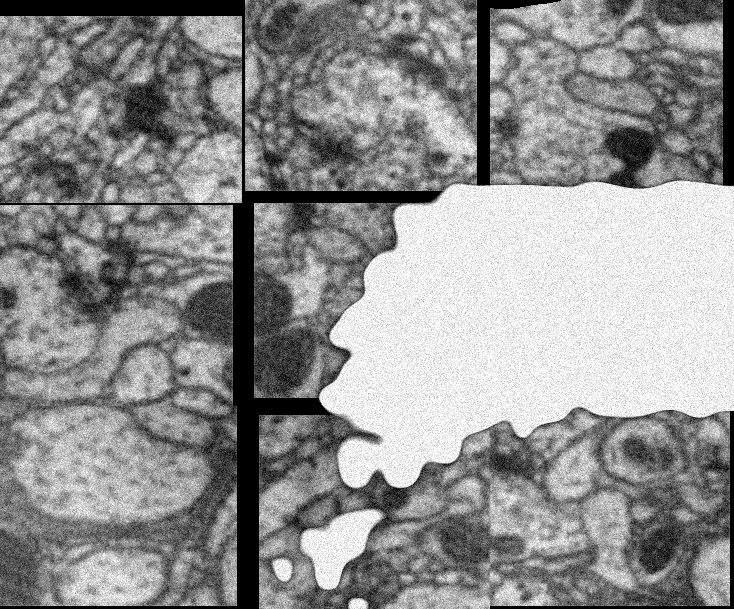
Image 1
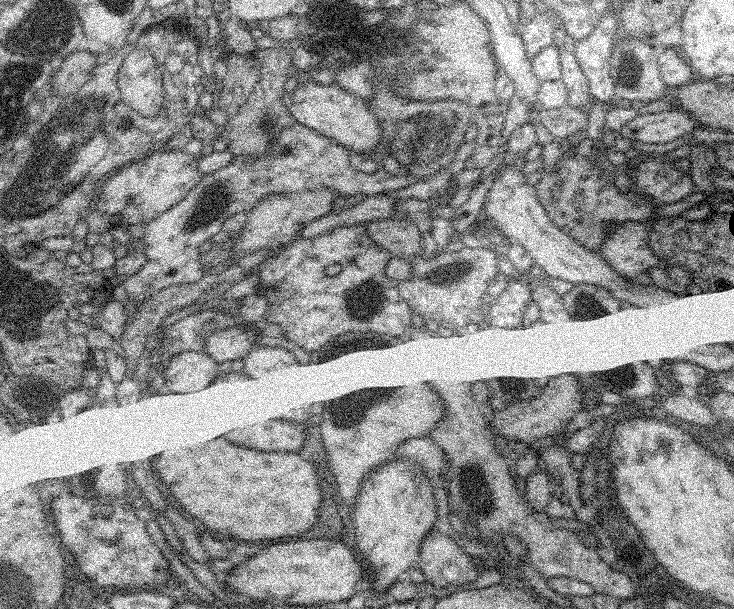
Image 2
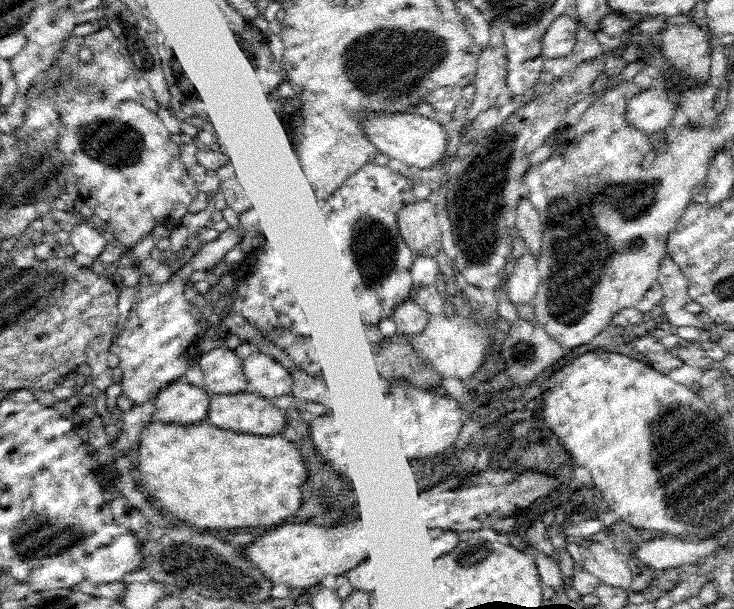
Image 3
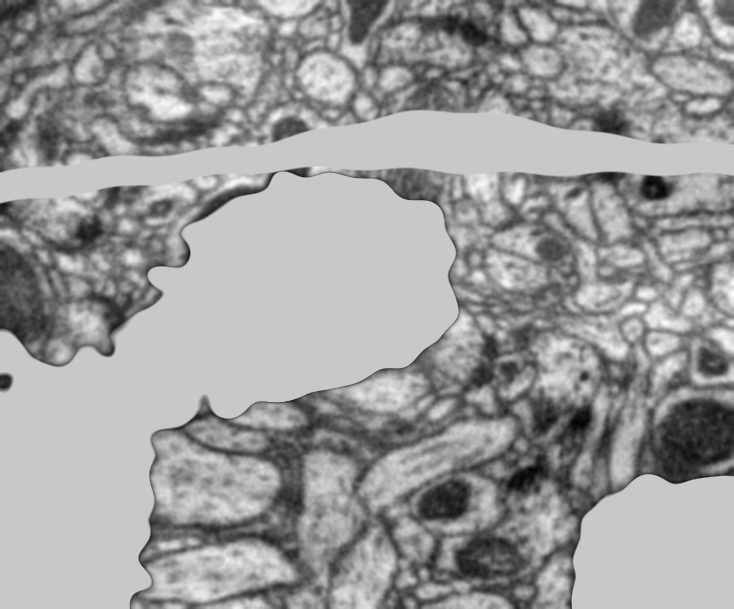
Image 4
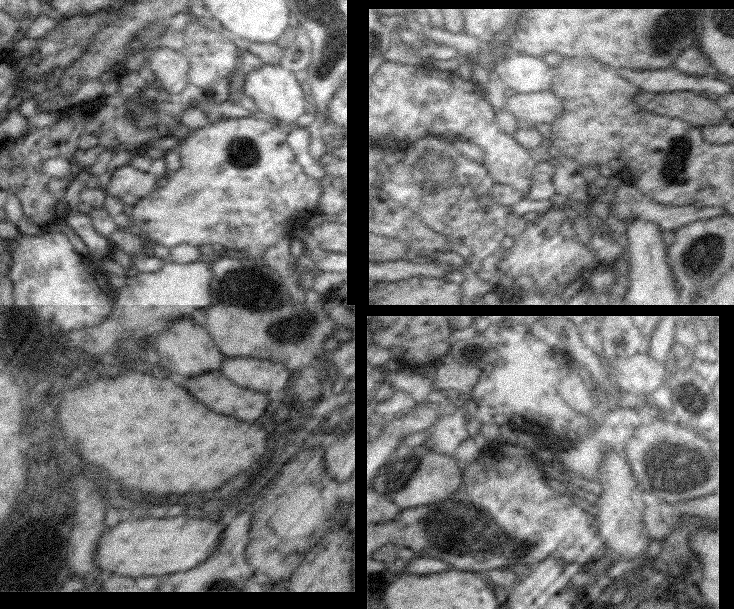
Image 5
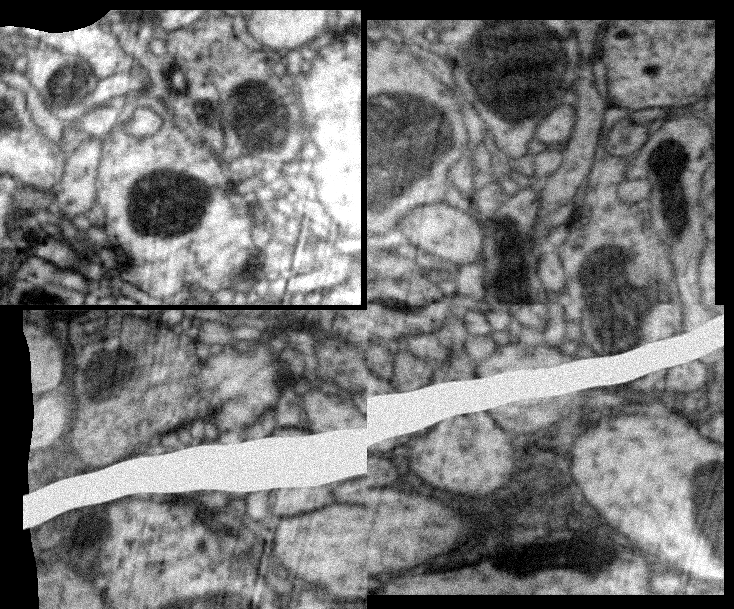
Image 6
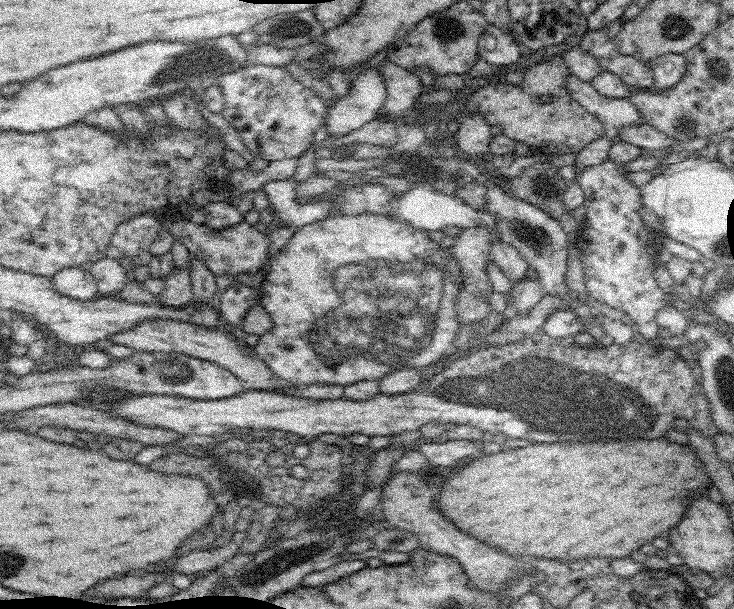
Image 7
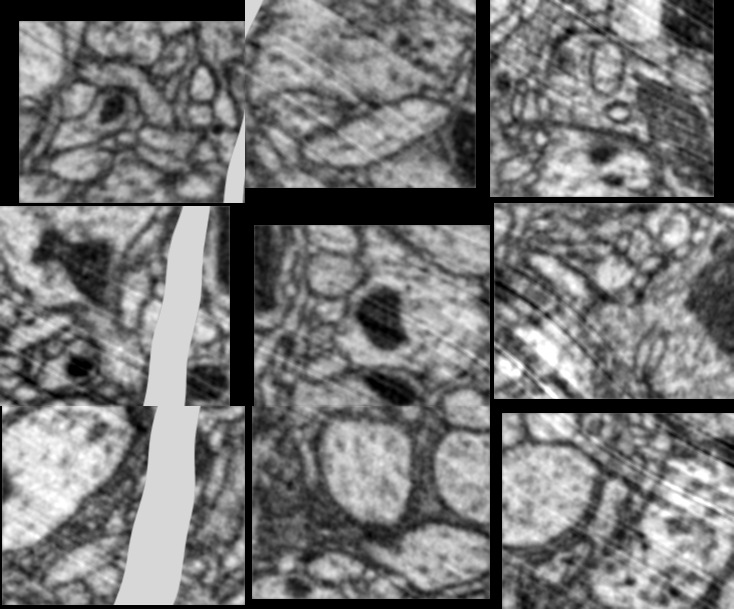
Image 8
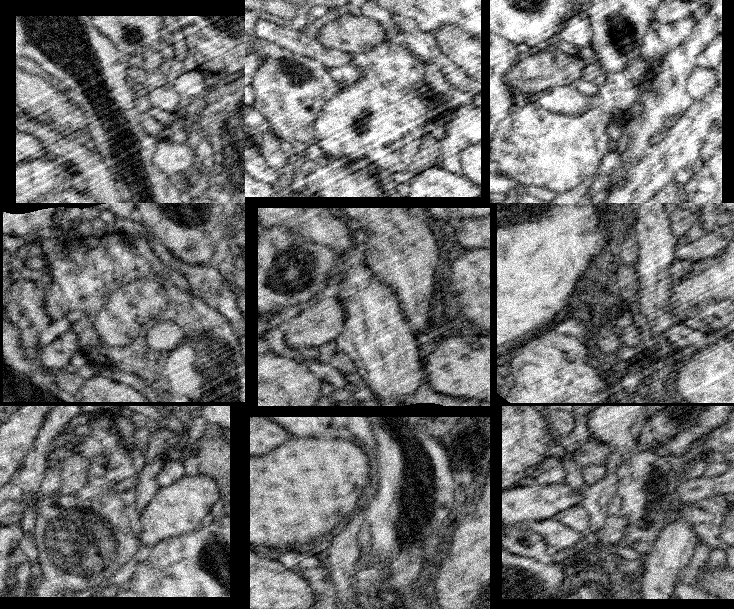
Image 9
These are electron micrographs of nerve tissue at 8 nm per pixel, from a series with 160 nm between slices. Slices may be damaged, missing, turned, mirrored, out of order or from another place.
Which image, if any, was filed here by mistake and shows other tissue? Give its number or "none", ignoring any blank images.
7

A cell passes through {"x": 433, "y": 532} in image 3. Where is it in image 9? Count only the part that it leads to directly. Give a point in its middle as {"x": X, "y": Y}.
{"x": 318, "y": 324}

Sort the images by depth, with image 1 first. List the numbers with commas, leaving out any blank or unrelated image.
1, 5, 4, 9, 2, 8, 3, 6

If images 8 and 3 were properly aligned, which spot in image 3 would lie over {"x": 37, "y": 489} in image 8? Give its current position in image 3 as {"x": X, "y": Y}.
{"x": 644, "y": 468}

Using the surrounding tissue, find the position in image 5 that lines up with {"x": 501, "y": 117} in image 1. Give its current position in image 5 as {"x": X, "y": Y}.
{"x": 546, "y": 121}

